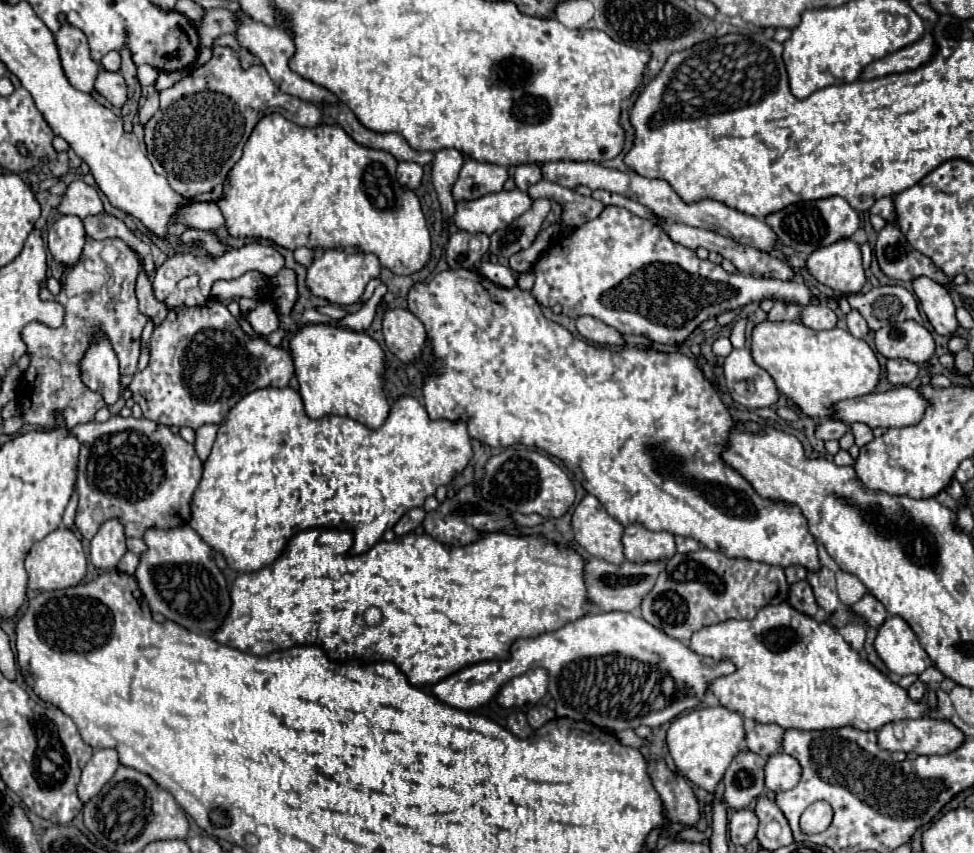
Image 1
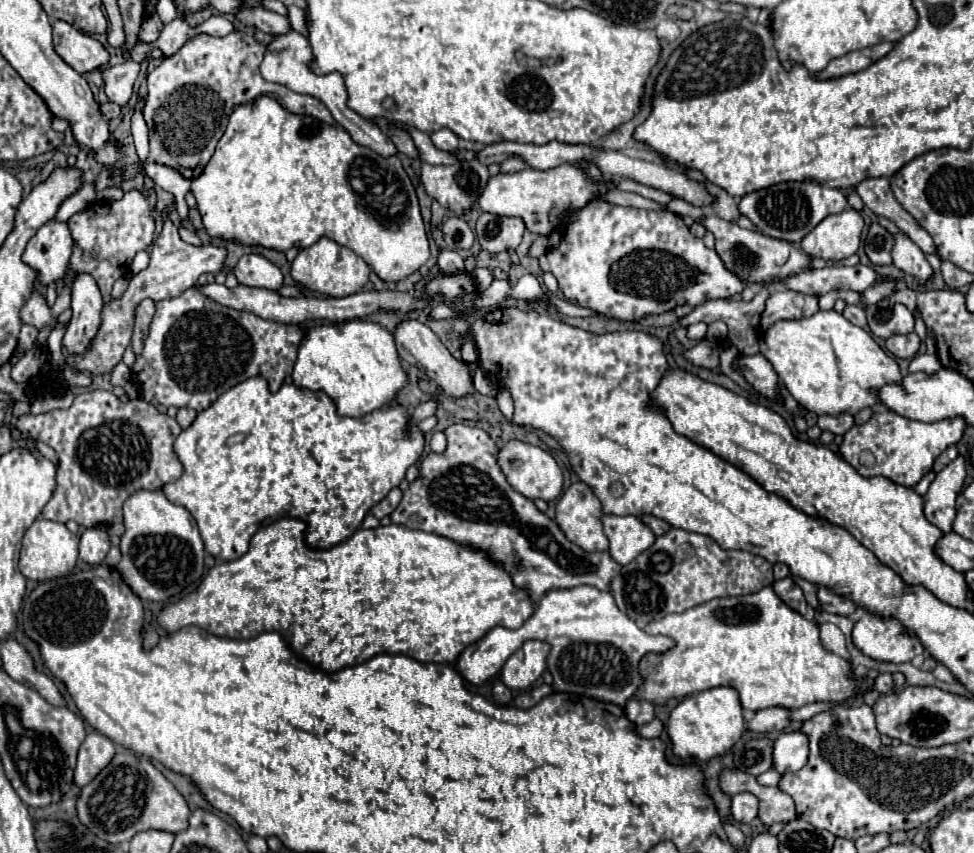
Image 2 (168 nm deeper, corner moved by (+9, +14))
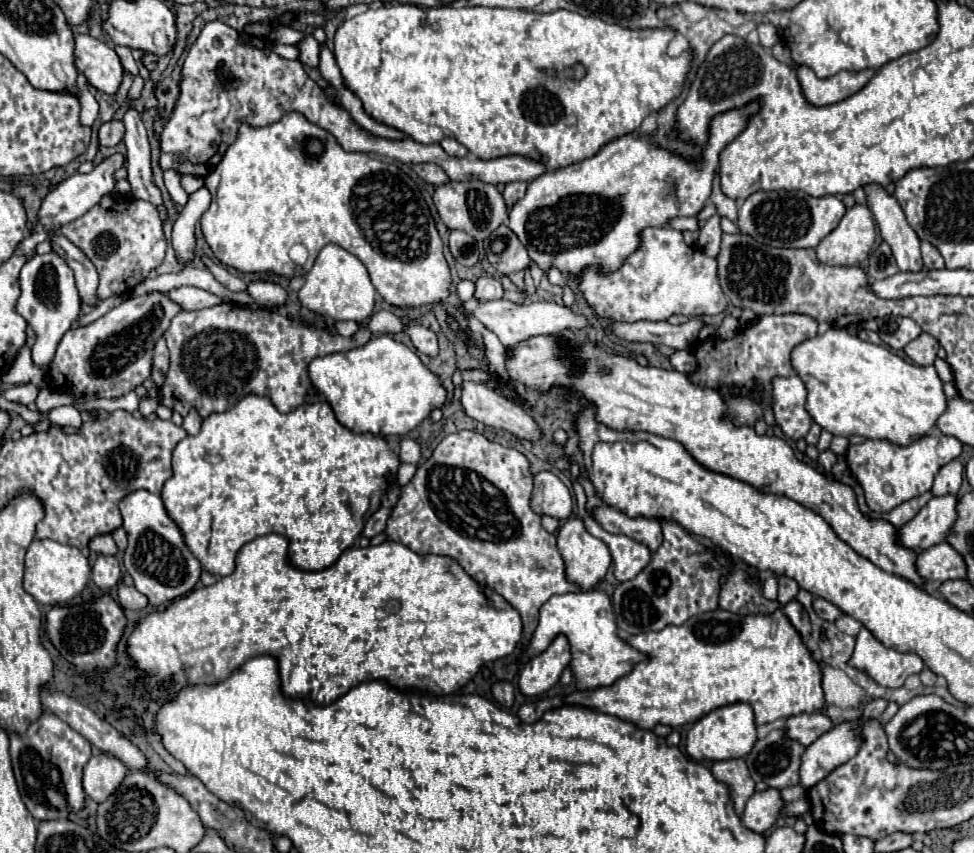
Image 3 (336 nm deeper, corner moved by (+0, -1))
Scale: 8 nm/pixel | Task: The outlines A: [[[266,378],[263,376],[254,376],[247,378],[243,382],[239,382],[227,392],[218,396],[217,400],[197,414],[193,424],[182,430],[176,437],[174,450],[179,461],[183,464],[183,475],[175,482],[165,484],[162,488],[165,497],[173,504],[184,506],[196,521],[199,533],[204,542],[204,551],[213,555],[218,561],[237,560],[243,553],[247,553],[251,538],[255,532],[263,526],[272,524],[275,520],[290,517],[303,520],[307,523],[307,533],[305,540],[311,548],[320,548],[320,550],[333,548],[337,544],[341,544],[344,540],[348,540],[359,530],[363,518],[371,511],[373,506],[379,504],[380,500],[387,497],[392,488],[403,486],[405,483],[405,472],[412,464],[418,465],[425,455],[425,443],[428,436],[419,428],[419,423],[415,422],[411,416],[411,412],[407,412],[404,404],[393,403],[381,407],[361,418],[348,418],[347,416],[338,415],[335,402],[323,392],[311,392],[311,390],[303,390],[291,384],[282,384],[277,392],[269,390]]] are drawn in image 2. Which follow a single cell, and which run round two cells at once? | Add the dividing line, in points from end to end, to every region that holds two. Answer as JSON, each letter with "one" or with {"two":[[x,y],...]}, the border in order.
{"A":"one"}

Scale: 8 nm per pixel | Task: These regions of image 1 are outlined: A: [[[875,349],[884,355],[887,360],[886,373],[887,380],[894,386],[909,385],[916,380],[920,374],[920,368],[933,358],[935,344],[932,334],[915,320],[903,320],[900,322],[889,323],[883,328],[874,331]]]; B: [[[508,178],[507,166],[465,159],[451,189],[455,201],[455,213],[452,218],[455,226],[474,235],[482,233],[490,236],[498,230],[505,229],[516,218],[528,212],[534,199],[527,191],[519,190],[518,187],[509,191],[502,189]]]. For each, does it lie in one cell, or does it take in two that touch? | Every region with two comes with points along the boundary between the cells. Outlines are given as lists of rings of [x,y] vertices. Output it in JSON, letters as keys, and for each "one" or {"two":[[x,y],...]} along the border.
{"A":{"two":[[888,359],[905,358],[921,366]]},"B":{"two":[[503,189],[476,199],[457,201],[455,203]]}}

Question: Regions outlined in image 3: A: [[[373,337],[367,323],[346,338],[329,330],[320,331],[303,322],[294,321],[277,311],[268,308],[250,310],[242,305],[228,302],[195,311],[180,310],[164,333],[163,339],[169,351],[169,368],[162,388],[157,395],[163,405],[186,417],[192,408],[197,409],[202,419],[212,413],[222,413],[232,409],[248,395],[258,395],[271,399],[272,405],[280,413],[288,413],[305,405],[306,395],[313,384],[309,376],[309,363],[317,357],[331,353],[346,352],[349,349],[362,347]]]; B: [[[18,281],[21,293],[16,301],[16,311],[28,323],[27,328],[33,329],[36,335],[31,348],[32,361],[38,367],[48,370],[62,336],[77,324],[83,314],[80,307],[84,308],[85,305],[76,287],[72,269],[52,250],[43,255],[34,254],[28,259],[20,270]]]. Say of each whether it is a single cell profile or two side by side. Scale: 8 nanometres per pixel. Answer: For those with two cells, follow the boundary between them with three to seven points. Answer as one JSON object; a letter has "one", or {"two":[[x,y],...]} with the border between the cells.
{"A":"one","B":"one"}

